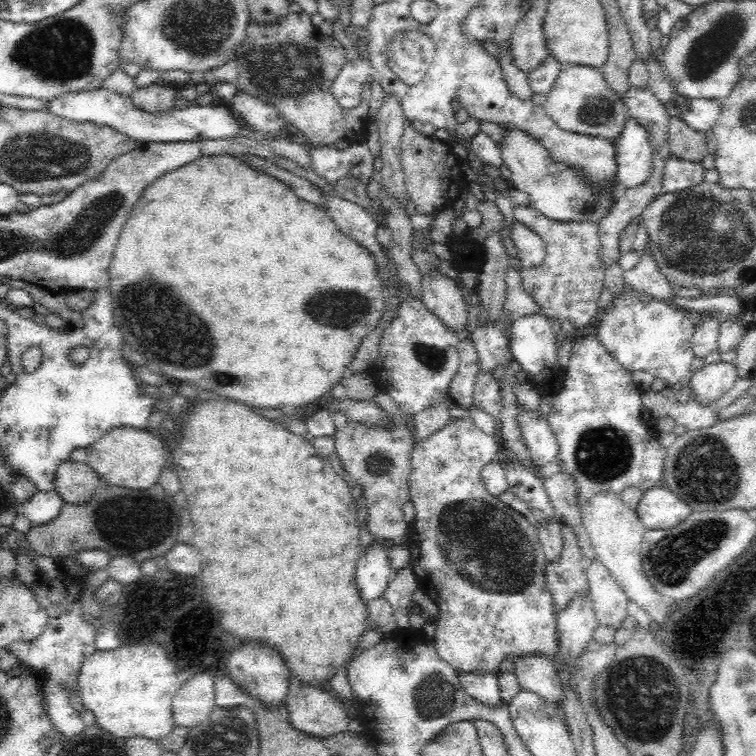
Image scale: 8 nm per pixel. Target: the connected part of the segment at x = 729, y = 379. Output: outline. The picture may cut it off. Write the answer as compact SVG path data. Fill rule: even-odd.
M716 362L706 364L702 370L698 370L692 380L690 388L698 394L698 402L704 406L714 406L714 402L732 390L734 382L738 380L738 368L734 362Z

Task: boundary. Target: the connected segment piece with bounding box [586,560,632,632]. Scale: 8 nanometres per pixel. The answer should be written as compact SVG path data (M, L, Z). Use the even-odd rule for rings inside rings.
M596 560L586 562L586 576L588 576L588 594L596 608L596 620L602 628L622 630L626 618L632 614L630 600L620 588L610 572Z

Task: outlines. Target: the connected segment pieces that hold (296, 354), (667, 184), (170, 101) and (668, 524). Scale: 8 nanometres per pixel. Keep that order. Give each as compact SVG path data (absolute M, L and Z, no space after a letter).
M204 156L152 182L142 192L142 198L134 206L130 220L124 224L108 272L110 272L108 288L114 300L116 326L122 332L122 338L136 352L140 352L146 360L156 364L156 368L160 368L164 374L178 378L186 384L194 382L206 392L216 392L220 398L234 398L238 402L248 402L246 406L250 406L252 410L280 408L294 412L296 408L328 400L330 390L348 376L350 364L356 358L362 340L376 330L384 312L388 310L386 280L380 276L378 262L368 248L352 240L350 234L344 234L320 206L302 200L280 180L260 170L254 170L248 164L234 160L232 156Z
M670 156L664 166L664 188L662 192L680 192L704 182L702 162L690 162L676 156Z
M150 86L142 90L132 92L132 102L138 110L156 114L156 112L168 112L174 110L174 104L178 100L178 88L168 88L168 86Z
M650 488L644 492L638 506L638 518L642 518L646 530L670 530L684 524L692 516L692 506L684 504L668 488Z

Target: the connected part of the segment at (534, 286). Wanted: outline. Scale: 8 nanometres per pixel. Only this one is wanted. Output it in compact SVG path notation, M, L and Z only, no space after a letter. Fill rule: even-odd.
M514 206L514 220L528 226L530 230L534 230L546 244L546 258L542 262L542 266L532 268L532 270L522 270L520 272L520 284L524 288L524 292L536 302L538 316L546 318L550 324L558 322L558 324L572 324L576 326L576 334L590 334L594 328L594 322L600 316L600 296L604 292L604 266L600 260L600 240L598 240L598 224L594 222L578 222L578 224L560 224L554 222L542 214L538 214L534 208L526 208L526 206Z

